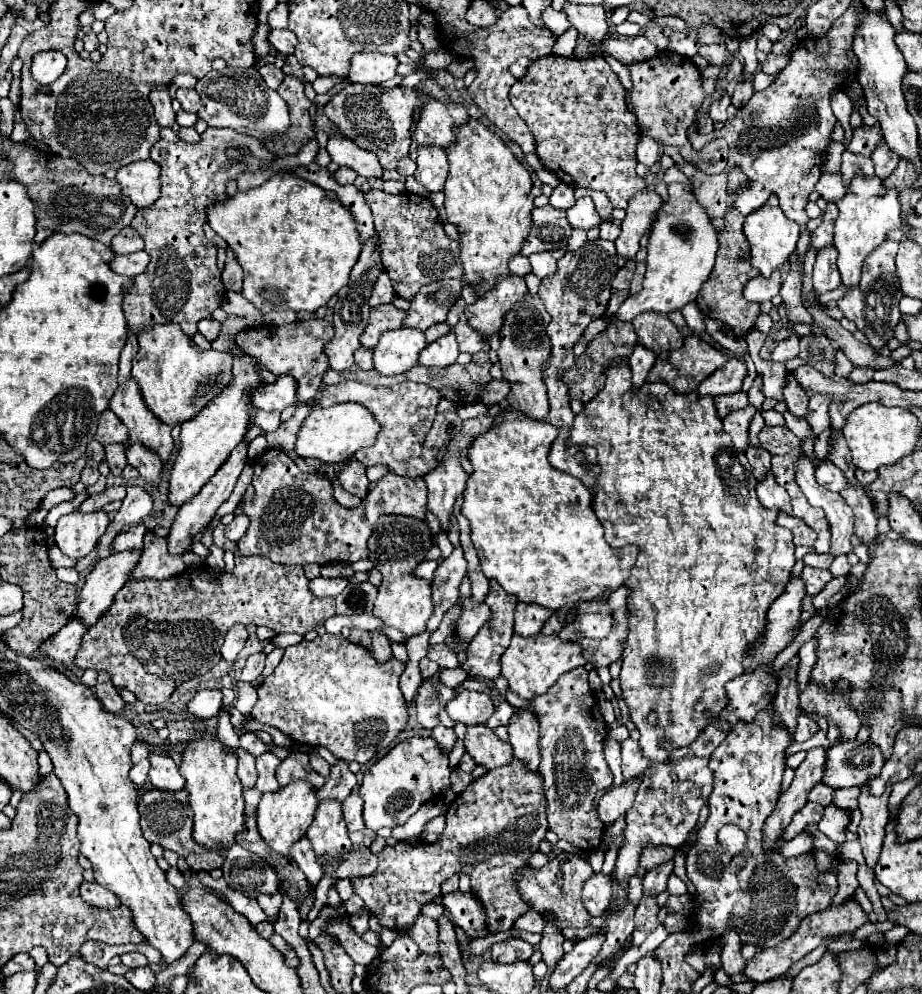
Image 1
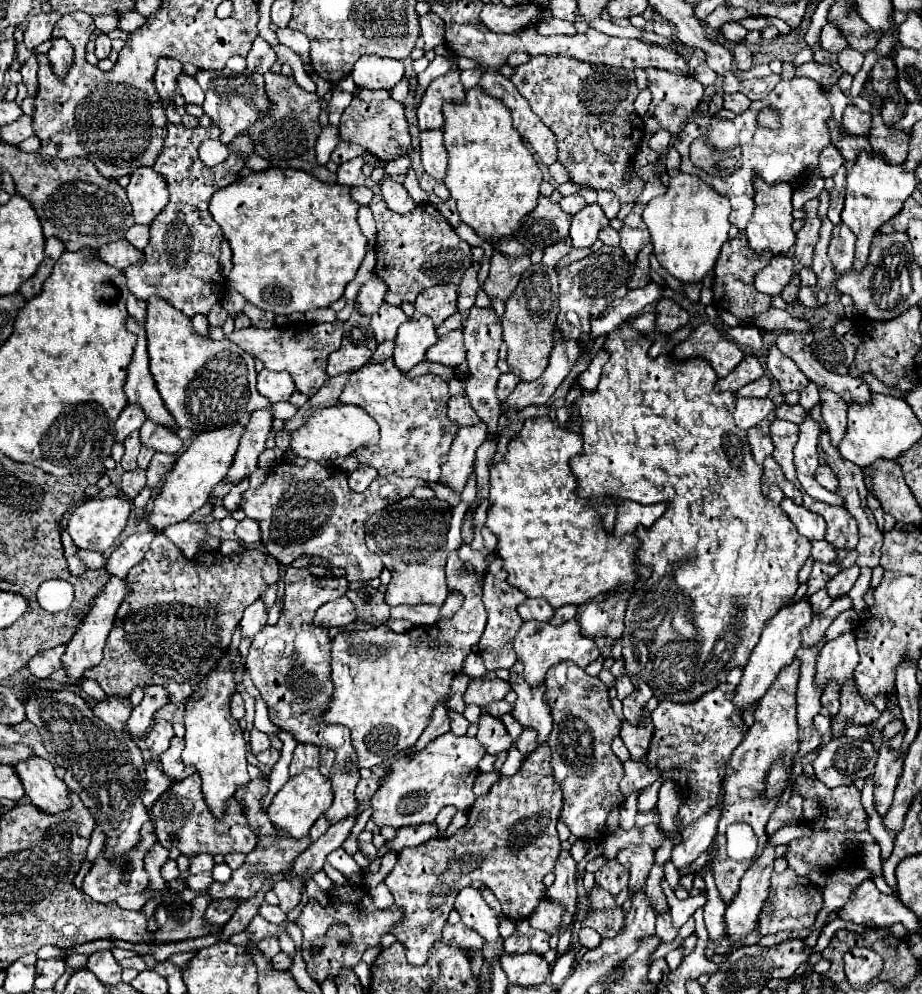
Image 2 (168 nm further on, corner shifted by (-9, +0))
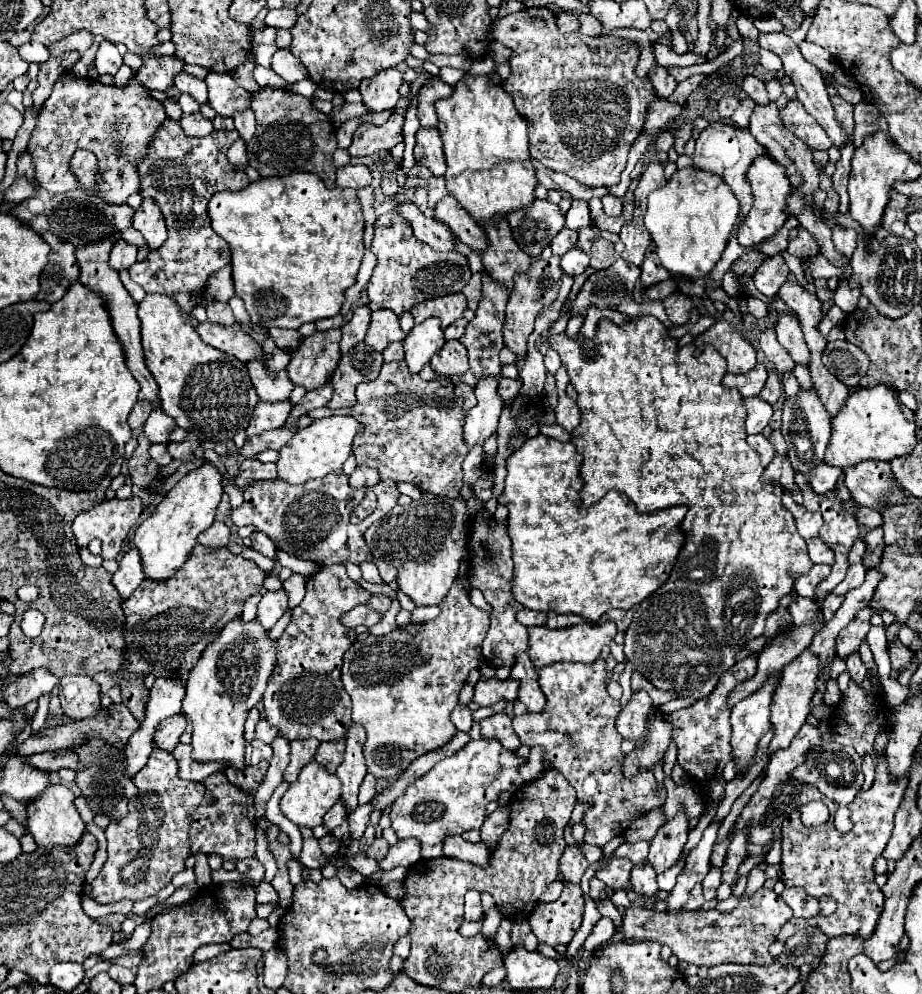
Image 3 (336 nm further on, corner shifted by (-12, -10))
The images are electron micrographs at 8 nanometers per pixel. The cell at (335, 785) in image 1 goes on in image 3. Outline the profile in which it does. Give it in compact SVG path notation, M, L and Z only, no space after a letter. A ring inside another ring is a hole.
M332 564L332 566L322 566L314 576L308 578L306 582L306 598L300 602L300 606L292 608L292 620L284 634L278 640L278 670L274 670L274 676L270 676L270 682L264 692L264 712L266 720L272 726L278 726L280 734L286 740L296 740L296 738L318 738L320 742L326 740L336 740L346 734L346 726L350 724L350 696L342 686L340 680L340 668L344 660L344 652L356 642L356 632L352 628L346 628L340 618L348 610L352 610L358 604L366 604L370 598L370 592L366 592L362 586L352 582L346 574L346 568L342 564Z

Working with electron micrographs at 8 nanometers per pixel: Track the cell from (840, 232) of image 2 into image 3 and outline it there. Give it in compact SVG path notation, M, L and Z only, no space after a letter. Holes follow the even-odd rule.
M836 224L836 226L832 228L832 240L834 240L838 252L846 254L848 258L850 258L852 252L856 250L856 230L852 230L852 228L846 228L846 226Z

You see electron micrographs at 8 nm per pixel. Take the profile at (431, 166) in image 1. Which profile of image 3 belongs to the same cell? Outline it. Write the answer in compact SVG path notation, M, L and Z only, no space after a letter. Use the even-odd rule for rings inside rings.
M420 128L416 132L414 158L418 164L426 166L434 176L442 176L446 172L442 140L436 128Z

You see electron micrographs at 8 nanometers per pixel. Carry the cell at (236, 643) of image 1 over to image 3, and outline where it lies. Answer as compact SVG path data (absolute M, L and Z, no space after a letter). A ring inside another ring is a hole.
M284 588L276 590L276 592L266 592L258 604L258 622L262 622L262 626L266 626L266 630L270 630L278 618L288 610L288 592Z

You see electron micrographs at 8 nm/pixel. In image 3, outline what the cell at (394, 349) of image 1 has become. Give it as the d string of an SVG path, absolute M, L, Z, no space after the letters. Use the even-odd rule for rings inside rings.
M428 318L422 324L416 324L412 332L404 340L406 350L406 364L408 368L418 374L424 364L430 362L430 358L444 346L444 332L440 328L438 318Z

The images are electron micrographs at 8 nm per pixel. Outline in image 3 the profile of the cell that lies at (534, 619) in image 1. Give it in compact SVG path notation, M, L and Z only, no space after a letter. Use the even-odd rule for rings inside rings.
M522 608L518 614L516 614L518 622L524 624L524 626L542 626L546 624L546 612L540 612L540 610L528 610L528 608Z

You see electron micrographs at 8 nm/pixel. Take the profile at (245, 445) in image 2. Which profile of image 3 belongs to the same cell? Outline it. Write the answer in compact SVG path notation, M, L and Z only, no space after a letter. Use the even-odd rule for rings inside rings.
M290 400L284 402L258 402L254 408L254 416L250 418L250 426L246 430L248 438L262 434L266 430L276 430L282 428L288 414L292 410Z

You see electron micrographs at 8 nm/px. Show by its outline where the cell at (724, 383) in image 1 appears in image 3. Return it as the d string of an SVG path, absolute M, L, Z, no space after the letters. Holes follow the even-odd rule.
M758 364L754 370L746 374L726 374L722 382L726 388L738 388L744 398L758 396L762 386L766 384L766 366Z

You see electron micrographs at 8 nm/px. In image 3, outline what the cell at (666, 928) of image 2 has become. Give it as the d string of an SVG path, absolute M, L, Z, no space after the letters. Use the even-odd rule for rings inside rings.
M712 822L704 834L702 840L698 842L698 846L688 854L686 858L686 866L678 876L678 882L674 886L674 890L668 896L668 912L680 912L682 906L686 904L686 898L690 894L690 890L702 882L710 870L710 852L714 846L714 840L718 838L718 828L722 822Z

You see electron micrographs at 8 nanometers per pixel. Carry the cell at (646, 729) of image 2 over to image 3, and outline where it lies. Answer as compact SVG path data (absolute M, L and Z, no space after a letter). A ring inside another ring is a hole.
M646 690L632 692L632 698L628 700L626 706L622 706L616 718L616 728L622 734L622 738L628 738L636 746L640 746L646 736L646 720L650 716L650 710L654 710L654 706L648 692Z

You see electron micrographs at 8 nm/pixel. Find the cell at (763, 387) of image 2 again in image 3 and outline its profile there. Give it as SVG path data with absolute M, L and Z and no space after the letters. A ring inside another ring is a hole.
M770 368L768 370L768 382L764 384L764 388L760 392L760 398L764 398L768 404L776 404L778 398L780 398L780 394L782 394L782 382L780 382L776 370Z

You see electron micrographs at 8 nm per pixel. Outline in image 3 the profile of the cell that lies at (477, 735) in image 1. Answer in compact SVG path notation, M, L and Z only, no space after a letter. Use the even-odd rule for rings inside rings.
M500 712L500 714L494 714L486 720L482 720L480 726L482 726L484 738L498 738L502 742L502 746L506 746L506 750L516 752L520 748L520 740L512 728L512 718L506 712Z

